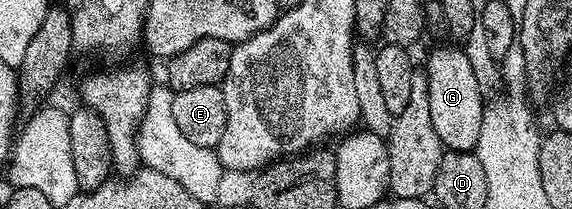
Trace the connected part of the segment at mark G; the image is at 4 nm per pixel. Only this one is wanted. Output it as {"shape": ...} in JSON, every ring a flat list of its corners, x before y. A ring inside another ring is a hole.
{"shape":[[437,45,437,50,428,58,426,73,430,92,430,117,434,123,434,132,438,132,438,140,442,140,444,147,448,150,475,151,486,97,480,91,480,78,471,60,450,45]]}

